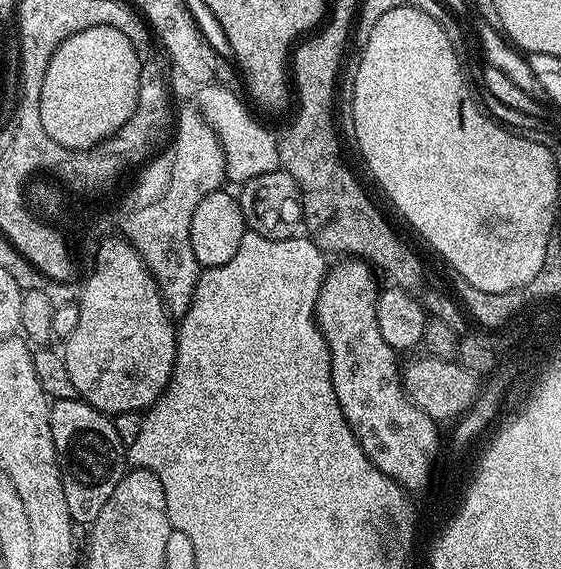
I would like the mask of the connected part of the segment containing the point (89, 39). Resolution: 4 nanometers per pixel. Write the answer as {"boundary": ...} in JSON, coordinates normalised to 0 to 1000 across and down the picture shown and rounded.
{"boundary":[[[166,47],[121,63],[96,88],[70,162],[70,211],[98,253],[159,264],[196,243],[241,197],[253,102],[207,49]]]}

